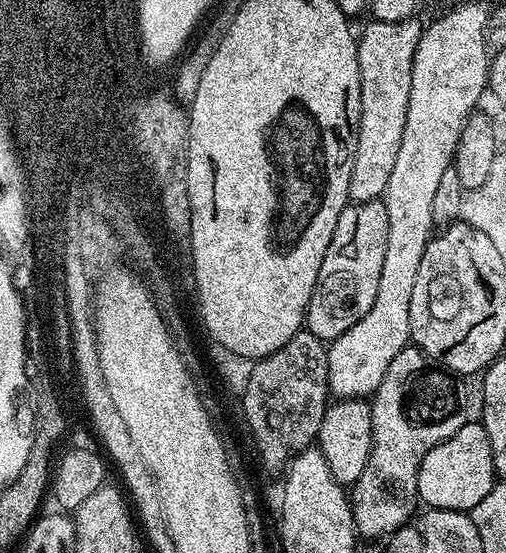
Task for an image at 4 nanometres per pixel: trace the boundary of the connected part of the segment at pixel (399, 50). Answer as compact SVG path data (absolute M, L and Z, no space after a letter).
M418 20L405 22L371 21L371 26L357 39L360 64L360 112L358 113L358 142L354 145L352 176L348 184L350 202L377 202L388 188L388 176L396 164L396 152L400 152L400 140L404 140L404 120L408 120L408 96L412 88L412 64L423 23Z

